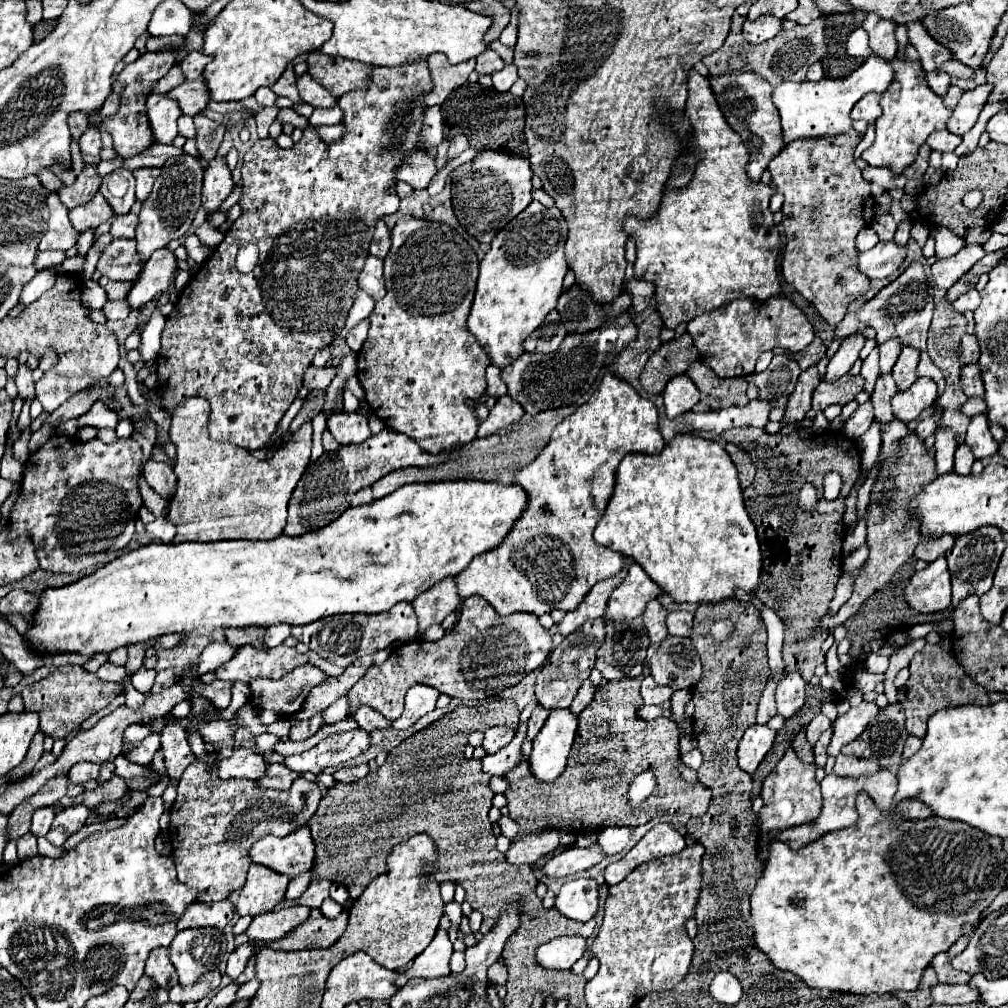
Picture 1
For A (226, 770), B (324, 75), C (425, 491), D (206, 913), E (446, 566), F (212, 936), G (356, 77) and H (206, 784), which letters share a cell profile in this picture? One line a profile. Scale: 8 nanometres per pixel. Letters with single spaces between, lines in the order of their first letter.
A
B G
C E
D
F
H

